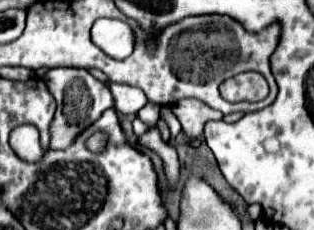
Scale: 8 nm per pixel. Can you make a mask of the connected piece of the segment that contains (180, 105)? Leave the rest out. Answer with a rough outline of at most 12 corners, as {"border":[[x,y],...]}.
{"border":[[195,97],[171,109],[185,137],[203,137],[205,123],[223,119]]}

